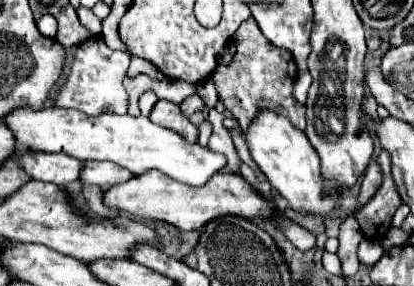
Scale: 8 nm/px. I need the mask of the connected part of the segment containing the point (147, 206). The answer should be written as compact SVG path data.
M145 172L143 176L133 176L131 180L111 186L103 192L103 204L107 208L117 208L119 212L131 218L145 218L145 220L161 220L169 222L181 230L199 230L209 220L219 216L243 216L247 220L257 218L273 218L271 206L257 194L239 174L215 174L205 186L189 186L161 172Z

